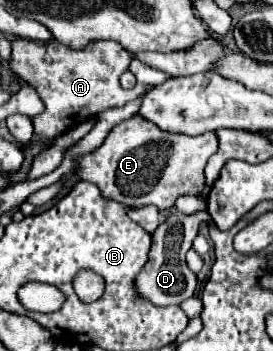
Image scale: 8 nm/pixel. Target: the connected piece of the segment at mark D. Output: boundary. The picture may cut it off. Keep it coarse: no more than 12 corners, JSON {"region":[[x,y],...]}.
{"region":[[171,213],[153,233],[135,279],[153,305],[179,305],[197,291],[185,253],[199,213]]}

